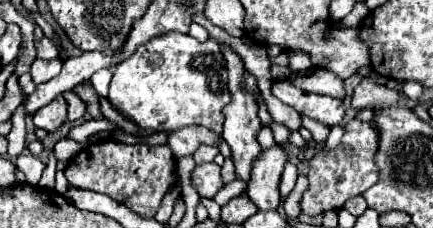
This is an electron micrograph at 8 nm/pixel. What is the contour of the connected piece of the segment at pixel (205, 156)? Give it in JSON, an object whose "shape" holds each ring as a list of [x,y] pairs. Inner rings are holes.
{"shape":[[[199,146],[199,150],[193,154],[193,160],[195,160],[195,164],[199,166],[201,162],[213,162],[213,158],[215,158],[215,154],[219,154],[219,148],[215,148],[215,146]]]}

